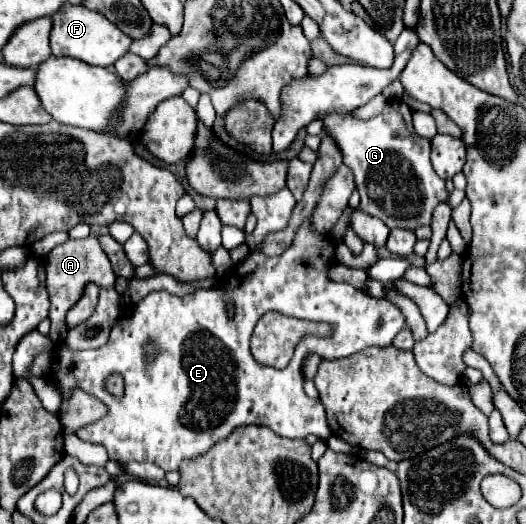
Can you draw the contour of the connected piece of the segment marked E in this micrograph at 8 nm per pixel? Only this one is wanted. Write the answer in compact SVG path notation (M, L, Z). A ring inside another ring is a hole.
M282 188L280 192L270 194L270 196L252 196L252 198L250 198L250 204L252 204L254 216L258 218L256 230L246 236L246 246L248 246L250 254L246 256L246 260L242 260L240 264L236 264L236 268L224 278L224 284L220 282L220 284L218 284L216 288L212 288L212 290L196 290L194 294L188 294L188 296L182 296L182 298L180 298L180 296L174 296L174 294L170 294L170 292L166 292L166 290L150 292L146 298L142 298L138 304L132 306L132 314L124 314L122 318L116 320L116 324L114 324L114 328L112 328L112 336L110 336L110 340L108 340L108 344L106 344L104 348L100 348L100 350L86 350L86 352L72 352L72 350L68 350L66 346L60 346L58 354L54 354L54 362L52 362L52 384L56 386L56 390L58 390L58 394L62 396L62 400L68 400L68 398L72 396L72 392L74 392L76 388L80 388L80 390L84 390L86 394L96 396L98 400L102 400L102 402L108 406L108 414L106 414L102 420L98 420L96 424L90 424L90 426L86 426L86 428L78 428L75 434L80 440L84 440L84 442L102 444L102 446L108 450L110 460L116 460L116 462L120 462L122 466L126 466L128 462L152 462L152 464L156 464L156 466L160 466L160 468L164 468L164 470L178 470L178 466L180 466L180 462L182 462L184 458L196 458L196 456L208 452L208 448L212 448L212 444L216 444L218 440L222 440L224 436L228 436L236 426L246 426L246 424L268 426L270 430L274 430L278 436L284 436L284 438L306 438L308 434L316 434L320 440L326 440L327 446L331 450L342 453L351 452L352 446L350 446L350 444L338 438L335 434L330 436L330 428L328 428L328 424L326 424L326 414L324 414L322 402L320 402L320 400L312 400L312 398L306 396L306 392L304 392L304 388L302 388L302 384L304 384L302 362L304 362L304 358L306 358L306 354L312 354L312 352L318 354L318 356L322 356L322 358L340 358L340 356L350 356L350 354L354 354L354 352L360 352L360 350L364 350L364 348L368 348L368 346L388 346L388 344L392 344L394 336L404 328L404 316L402 316L400 308L398 308L394 302L386 300L386 298L380 298L380 300L378 300L378 298L372 298L372 296L368 296L368 294L364 294L364 292L360 292L360 290L356 290L356 288L352 288L352 286L348 286L348 284L338 284L338 282L330 280L330 274L328 274L328 272L330 272L330 266L336 262L336 244L332 244L332 240L328 238L326 232L318 232L318 230L314 228L312 218L306 218L306 220L298 226L298 230L296 230L296 234L294 234L294 240L292 240L292 246L290 246L282 256L270 258L270 256L266 256L266 254L262 252L262 242L264 242L264 238L266 238L268 234L278 232L278 230L282 230L282 228L286 228L286 226L290 224L290 216L292 216L292 210L294 210L294 206L296 206L296 200L294 200L294 196L292 196L292 192L290 192L288 188ZM226 300L234 300L234 314L236 314L236 316L234 316L232 320L228 318ZM270 310L282 312L282 314L288 314L288 316L294 316L294 318L302 318L302 320L334 322L334 324L336 324L336 330L334 330L332 338L310 338L310 336L304 338L304 342L298 346L298 352L294 354L294 358L290 360L290 364L288 364L284 370L276 370L276 368L272 368L272 366L262 366L262 364L258 364L258 362L252 358L252 354L250 354L250 338L252 338L254 326L256 326L256 322L260 320L260 316L262 316L264 312L270 312ZM146 344L154 344L154 346L158 348L158 352L156 352L156 356L154 356L152 360L150 360L148 354L146 354ZM110 374L120 374L120 376L124 378L124 386L126 386L126 388L124 388L124 394L122 394L120 398L108 396L108 390L106 390L104 384L106 384L106 380L108 380Z

